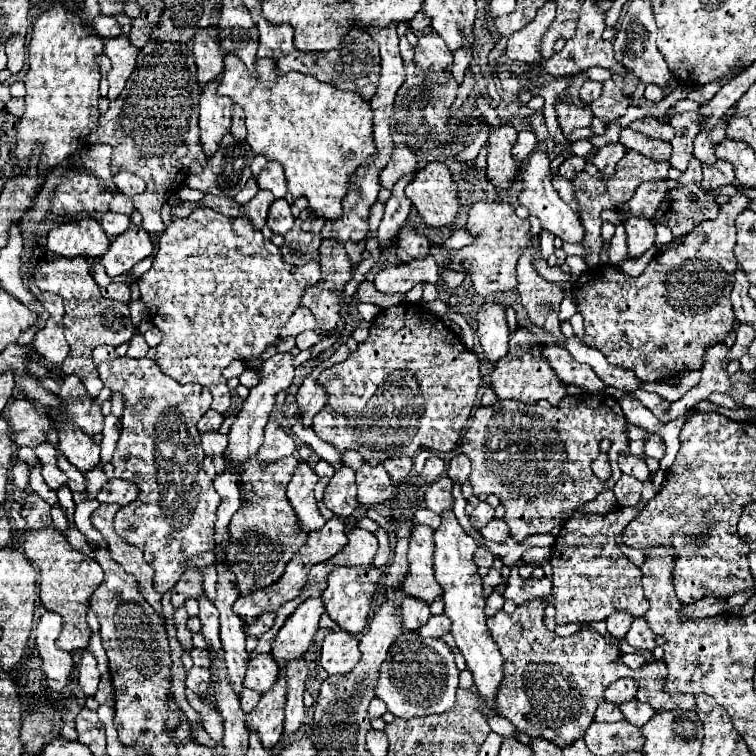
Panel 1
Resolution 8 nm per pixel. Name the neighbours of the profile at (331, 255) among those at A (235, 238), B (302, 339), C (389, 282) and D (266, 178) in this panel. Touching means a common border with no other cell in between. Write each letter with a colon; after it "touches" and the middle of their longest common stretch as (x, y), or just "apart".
A: touches (314, 283)
B: touches (318, 333)
C: apart
D: apart

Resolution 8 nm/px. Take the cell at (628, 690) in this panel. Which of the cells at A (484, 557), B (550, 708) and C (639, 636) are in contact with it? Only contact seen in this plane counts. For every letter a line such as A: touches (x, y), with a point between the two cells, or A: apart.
A: apart
B: touches (619, 679)
C: apart

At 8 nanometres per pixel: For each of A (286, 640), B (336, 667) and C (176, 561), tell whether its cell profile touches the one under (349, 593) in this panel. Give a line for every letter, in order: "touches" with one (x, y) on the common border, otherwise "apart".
A: touches (322, 604)
B: touches (350, 633)
C: apart

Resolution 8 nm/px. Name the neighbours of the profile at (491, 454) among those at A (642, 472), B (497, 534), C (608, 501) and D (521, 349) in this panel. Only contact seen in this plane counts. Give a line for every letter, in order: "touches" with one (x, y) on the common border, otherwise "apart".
A: touches (618, 463)
B: touches (506, 527)
C: touches (593, 499)
D: touches (534, 401)

